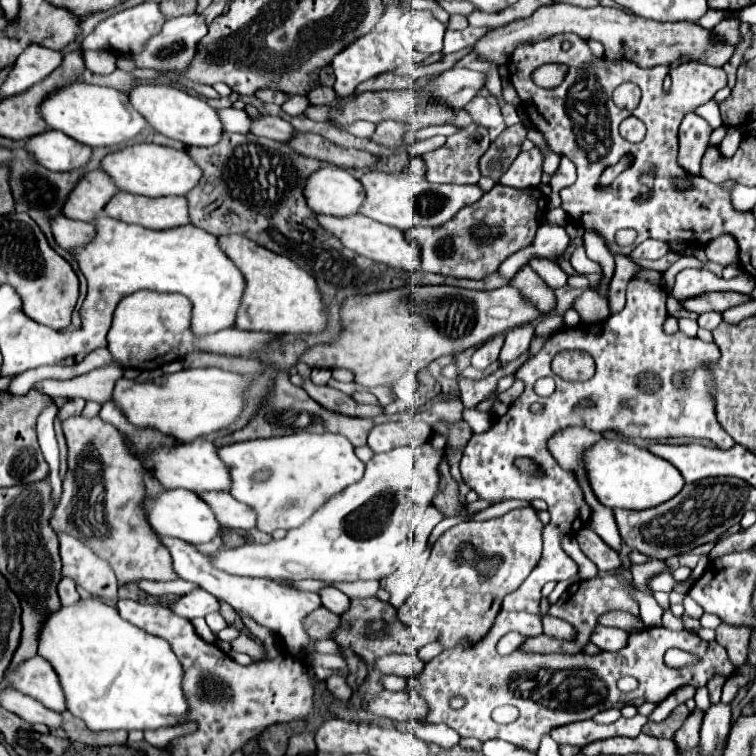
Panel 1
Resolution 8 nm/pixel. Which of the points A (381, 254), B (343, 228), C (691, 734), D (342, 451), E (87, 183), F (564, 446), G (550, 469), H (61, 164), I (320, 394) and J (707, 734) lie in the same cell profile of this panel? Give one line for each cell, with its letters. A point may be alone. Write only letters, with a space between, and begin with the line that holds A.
A B
C
D
E
F
G
H
I
J

